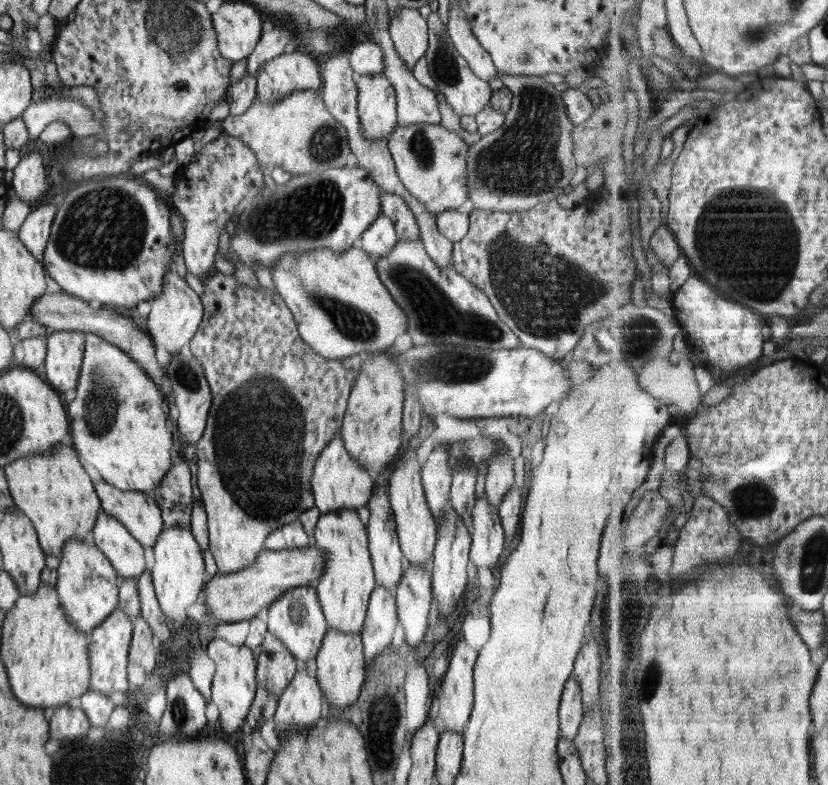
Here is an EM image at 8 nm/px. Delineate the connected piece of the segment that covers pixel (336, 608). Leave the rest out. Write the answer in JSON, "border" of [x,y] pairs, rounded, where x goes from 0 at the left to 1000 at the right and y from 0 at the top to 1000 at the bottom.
{"border":[[[411,647],[388,656],[380,671],[380,696],[393,703],[391,731],[386,734],[382,758],[391,780],[396,801],[435,806],[438,801],[447,758],[453,749],[452,721],[444,702],[443,678],[432,652]]]}

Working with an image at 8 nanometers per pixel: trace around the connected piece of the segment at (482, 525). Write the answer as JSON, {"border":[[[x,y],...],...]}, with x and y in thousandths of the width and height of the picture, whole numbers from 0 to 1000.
{"border":[[[583,627],[568,654],[571,668],[566,713],[575,724],[587,722],[599,727],[610,692],[603,647],[594,647],[587,637],[587,627]]]}

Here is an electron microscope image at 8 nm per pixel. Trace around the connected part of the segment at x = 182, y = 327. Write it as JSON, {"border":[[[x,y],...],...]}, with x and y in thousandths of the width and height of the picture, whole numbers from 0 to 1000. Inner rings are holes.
{"border":[[[207,339],[198,349],[193,377],[184,380],[180,386],[182,397],[178,405],[178,420],[185,438],[200,443],[203,451],[215,451],[222,439],[228,438],[240,413],[244,411],[246,390],[244,390],[242,377],[215,349],[210,339]]]}

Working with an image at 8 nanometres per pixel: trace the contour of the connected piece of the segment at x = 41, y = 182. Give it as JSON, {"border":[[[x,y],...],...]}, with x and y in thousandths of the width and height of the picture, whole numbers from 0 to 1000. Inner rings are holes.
{"border":[[[41,191],[27,199],[19,214],[16,214],[12,239],[18,242],[27,257],[36,260],[37,265],[48,261],[63,238],[53,206],[51,194]]]}

